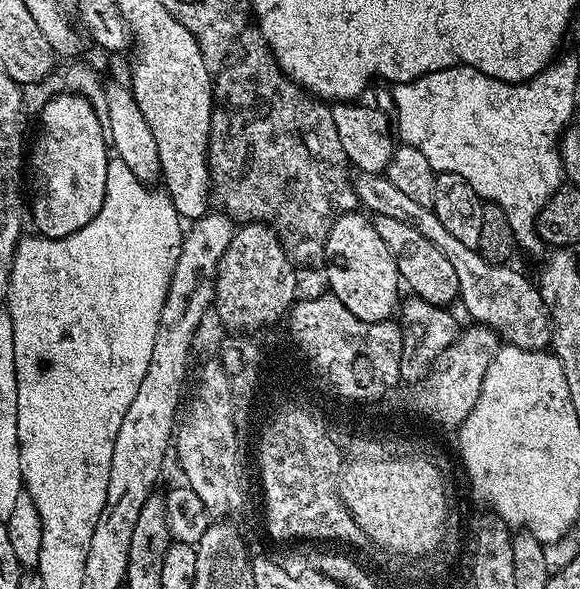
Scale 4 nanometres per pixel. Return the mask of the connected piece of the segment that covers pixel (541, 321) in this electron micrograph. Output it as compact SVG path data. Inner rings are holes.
M356 171L351 181L360 205L368 213L389 216L393 220L410 224L439 248L458 277L459 302L473 318L472 321L497 331L508 345L524 350L544 350L552 343L549 310L534 281L532 283L523 273L511 268L512 265L488 262L476 247L460 243L440 223L432 207L418 204L411 196L404 195L386 175Z

